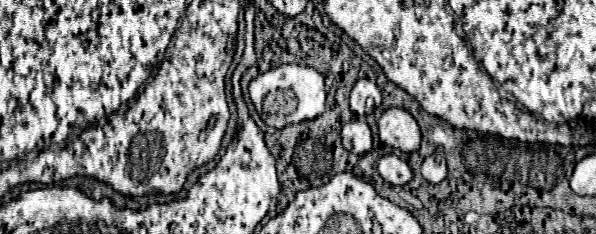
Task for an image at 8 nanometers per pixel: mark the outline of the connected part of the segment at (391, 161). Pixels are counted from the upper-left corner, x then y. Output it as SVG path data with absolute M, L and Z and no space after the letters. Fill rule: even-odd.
M394 154L382 156L382 160L378 162L378 172L380 172L380 176L382 176L386 182L390 182L390 184L394 184L394 186L404 186L404 184L408 184L408 182L414 178L414 172L412 172L412 168L408 166L408 162L400 160L400 158L394 156Z

